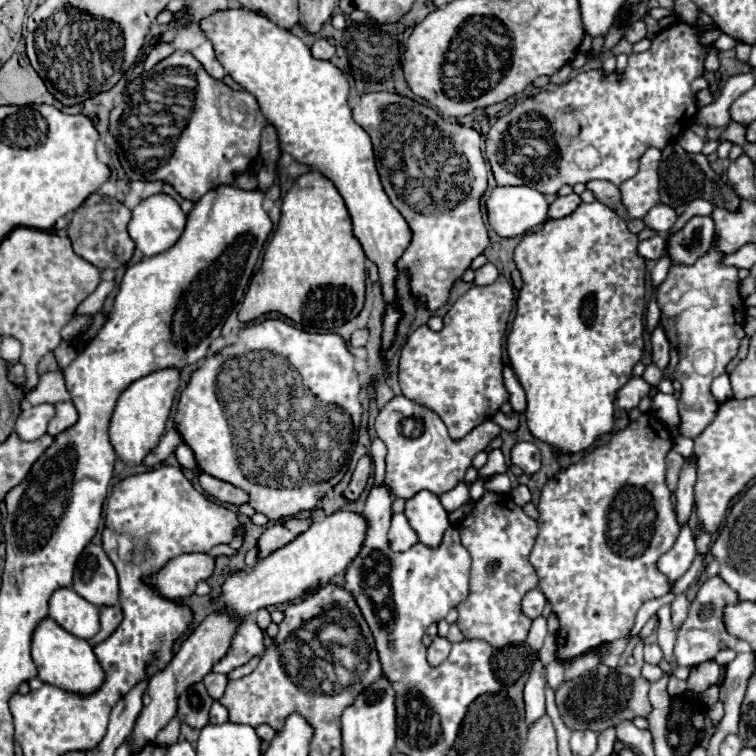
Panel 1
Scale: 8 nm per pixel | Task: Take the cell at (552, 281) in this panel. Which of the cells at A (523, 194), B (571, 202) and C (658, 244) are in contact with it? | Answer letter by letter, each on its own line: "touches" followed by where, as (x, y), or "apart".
A: touches (537, 227)
B: touches (567, 215)
C: touches (638, 253)

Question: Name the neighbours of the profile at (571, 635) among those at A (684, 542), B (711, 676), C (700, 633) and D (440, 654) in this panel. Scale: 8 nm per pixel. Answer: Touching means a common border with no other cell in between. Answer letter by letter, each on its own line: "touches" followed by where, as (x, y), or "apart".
A: touches (665, 553)
B: apart
C: apart
D: apart

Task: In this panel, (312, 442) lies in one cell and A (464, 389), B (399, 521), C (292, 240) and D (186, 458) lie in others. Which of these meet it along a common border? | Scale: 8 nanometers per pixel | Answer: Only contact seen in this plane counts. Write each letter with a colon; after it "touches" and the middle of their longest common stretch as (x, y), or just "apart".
A: apart
B: apart
C: touches (316, 331)
D: touches (193, 453)

